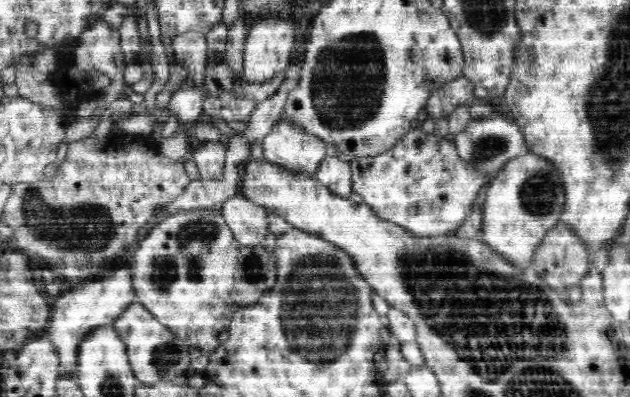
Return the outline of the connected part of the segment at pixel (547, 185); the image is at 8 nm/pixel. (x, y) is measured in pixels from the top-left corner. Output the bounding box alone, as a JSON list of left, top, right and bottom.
[480,151,564,269]

